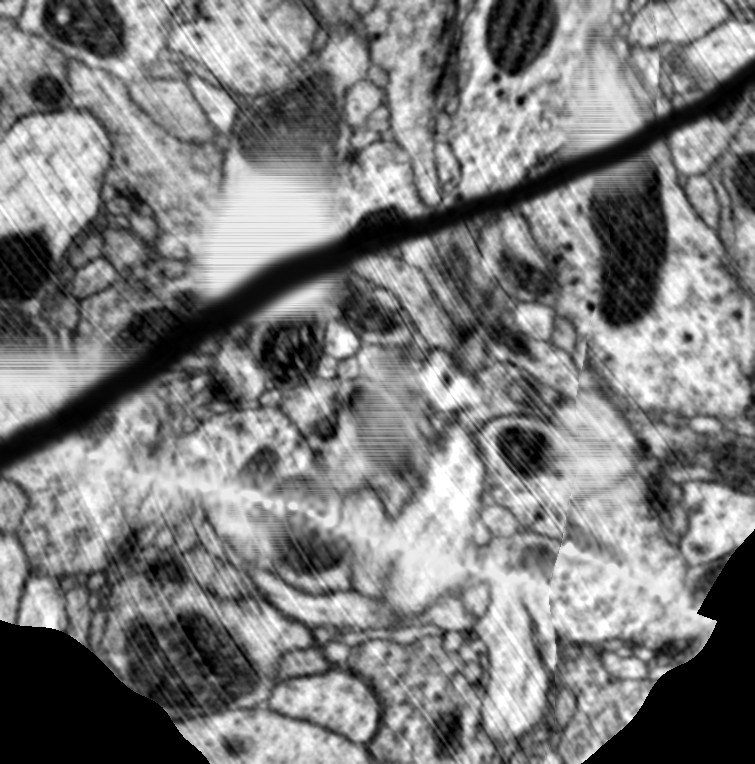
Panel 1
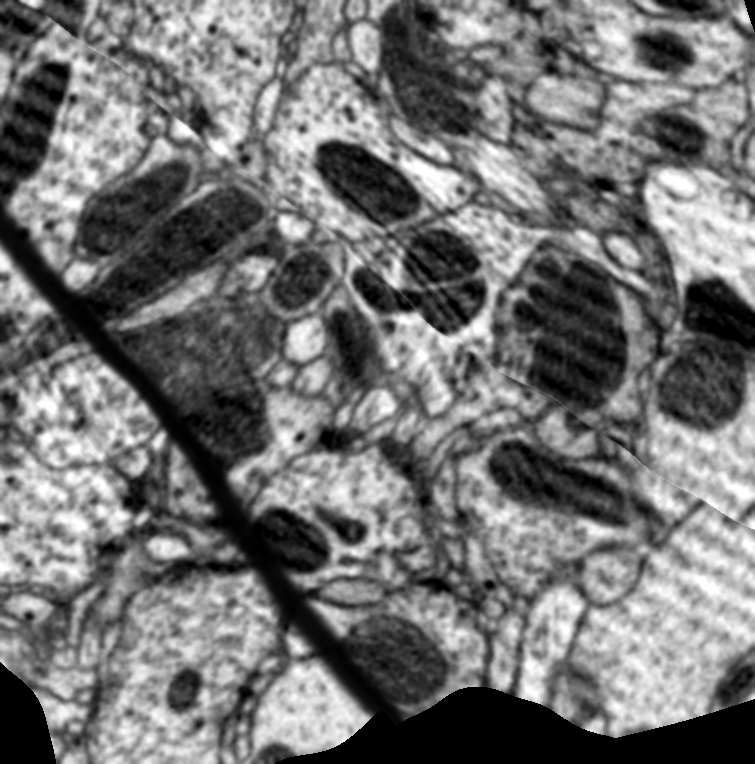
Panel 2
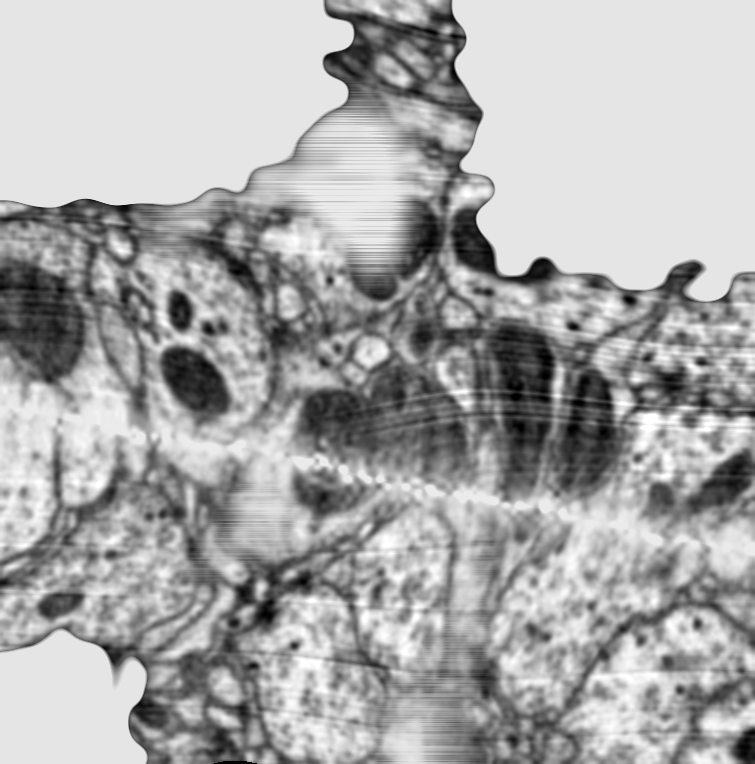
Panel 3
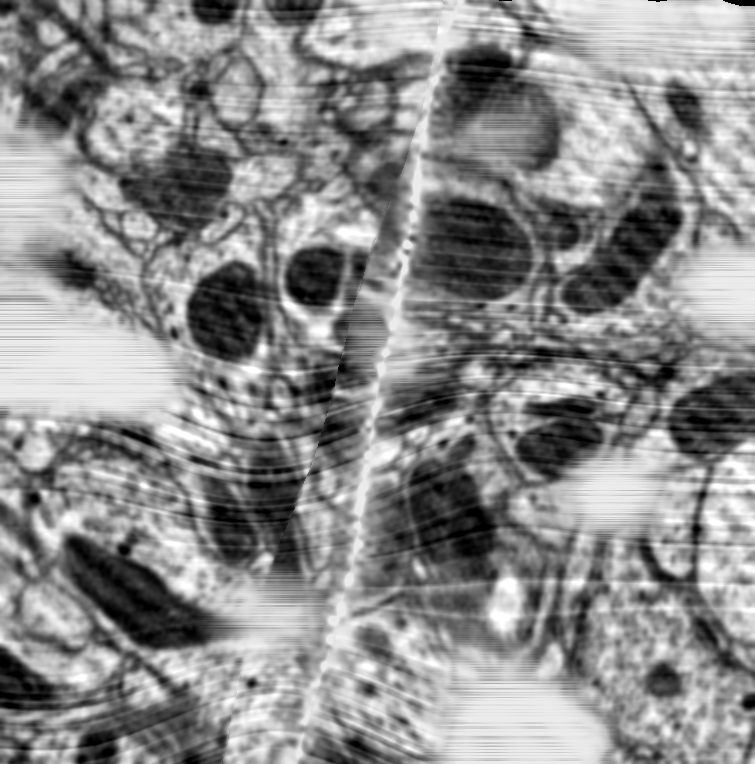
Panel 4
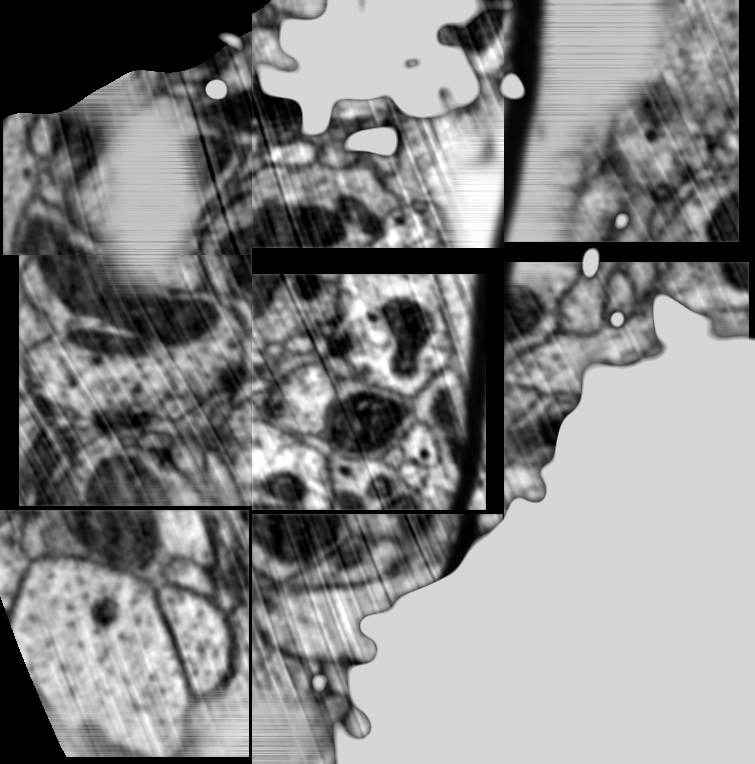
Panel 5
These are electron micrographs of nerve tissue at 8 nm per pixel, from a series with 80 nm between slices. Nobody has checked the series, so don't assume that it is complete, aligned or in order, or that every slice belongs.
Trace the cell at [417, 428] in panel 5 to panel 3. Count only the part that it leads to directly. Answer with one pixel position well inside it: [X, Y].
[370, 352]

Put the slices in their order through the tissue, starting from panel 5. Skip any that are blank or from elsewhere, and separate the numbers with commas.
5, 1, 4, 2, 3

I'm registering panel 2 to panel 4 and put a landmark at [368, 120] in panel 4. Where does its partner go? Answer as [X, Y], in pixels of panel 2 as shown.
[594, 231]

